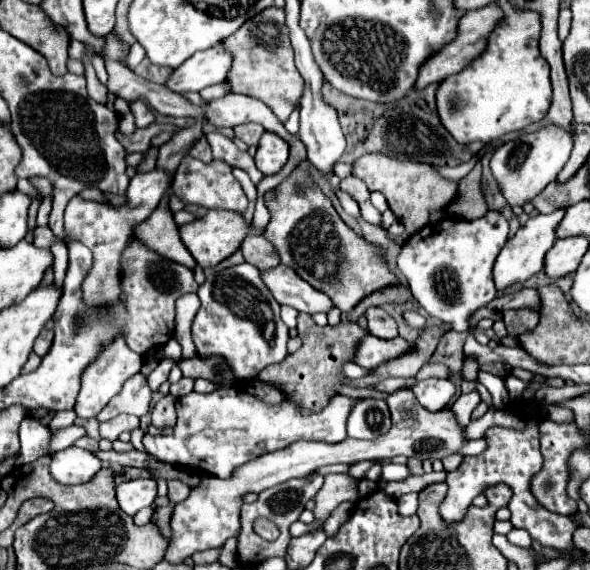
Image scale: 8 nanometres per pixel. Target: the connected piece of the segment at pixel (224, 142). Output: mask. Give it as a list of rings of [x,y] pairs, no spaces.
[[[207,133],[207,141],[209,141],[211,149],[213,149],[213,159],[221,159],[221,161],[225,161],[233,168],[245,169],[249,173],[251,181],[255,185],[259,185],[259,181],[263,179],[263,175],[257,171],[253,159],[245,157],[243,151],[239,151],[229,137],[225,137],[221,133]]]

